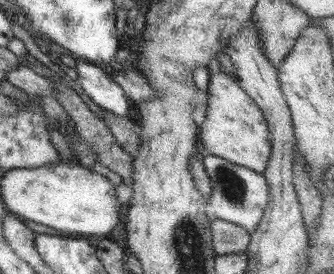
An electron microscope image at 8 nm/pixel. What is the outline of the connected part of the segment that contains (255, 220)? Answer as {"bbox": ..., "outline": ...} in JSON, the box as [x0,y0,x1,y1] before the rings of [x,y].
{"bbox":[201,155,269,233],"outline":[[[216,155],[201,156],[206,172],[212,179],[213,191],[207,199],[206,214],[210,220],[222,219],[241,227],[251,233],[261,221],[269,199],[269,186],[261,172],[231,163]]]}

